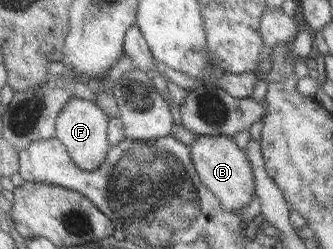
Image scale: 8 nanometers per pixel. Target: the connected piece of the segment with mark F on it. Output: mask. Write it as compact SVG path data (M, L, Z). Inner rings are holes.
M70 99L57 114L53 138L67 150L68 156L77 168L91 172L105 159L107 153L109 146L106 138L107 122L107 115L95 102Z

